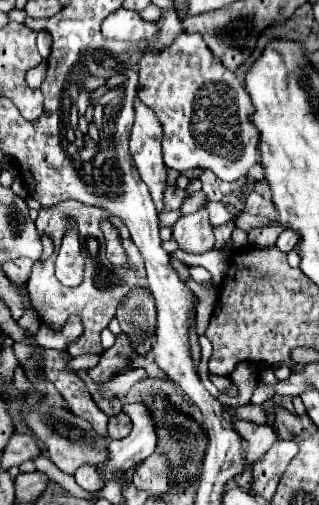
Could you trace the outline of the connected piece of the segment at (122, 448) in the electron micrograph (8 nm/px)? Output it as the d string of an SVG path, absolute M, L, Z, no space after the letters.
M131 403L123 407L123 413L129 415L133 429L125 439L109 443L109 459L99 471L101 479L105 481L109 481L113 471L127 471L135 463L153 455L157 449L157 433L151 409L145 403Z

